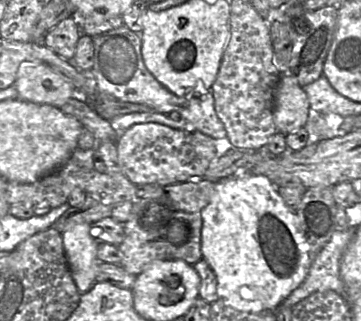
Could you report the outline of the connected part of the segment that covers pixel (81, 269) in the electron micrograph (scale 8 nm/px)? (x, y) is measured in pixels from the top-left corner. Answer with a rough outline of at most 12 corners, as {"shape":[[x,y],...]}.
{"shape":[[91,224],[61,233],[67,264],[80,293],[96,282],[99,241]]}

